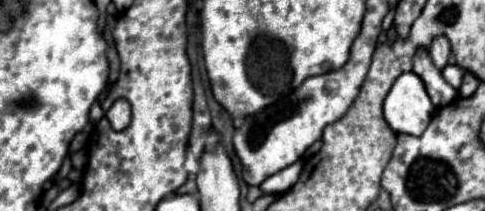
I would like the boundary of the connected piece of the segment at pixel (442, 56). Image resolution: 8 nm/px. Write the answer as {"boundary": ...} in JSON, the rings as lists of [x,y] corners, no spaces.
{"boundary":[[[438,37],[434,39],[432,47],[430,47],[430,57],[432,63],[442,71],[448,65],[448,57],[450,57],[450,43],[446,37]]]}

